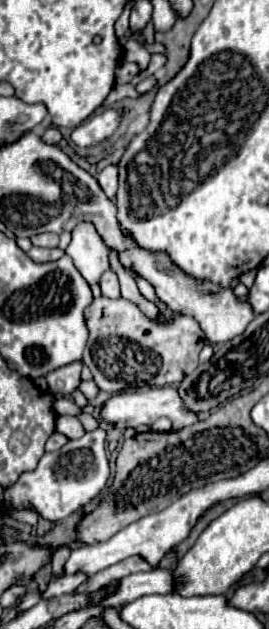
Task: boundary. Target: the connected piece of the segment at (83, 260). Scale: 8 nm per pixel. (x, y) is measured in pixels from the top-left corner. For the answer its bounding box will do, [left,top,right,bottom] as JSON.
[66,223,110,283]

